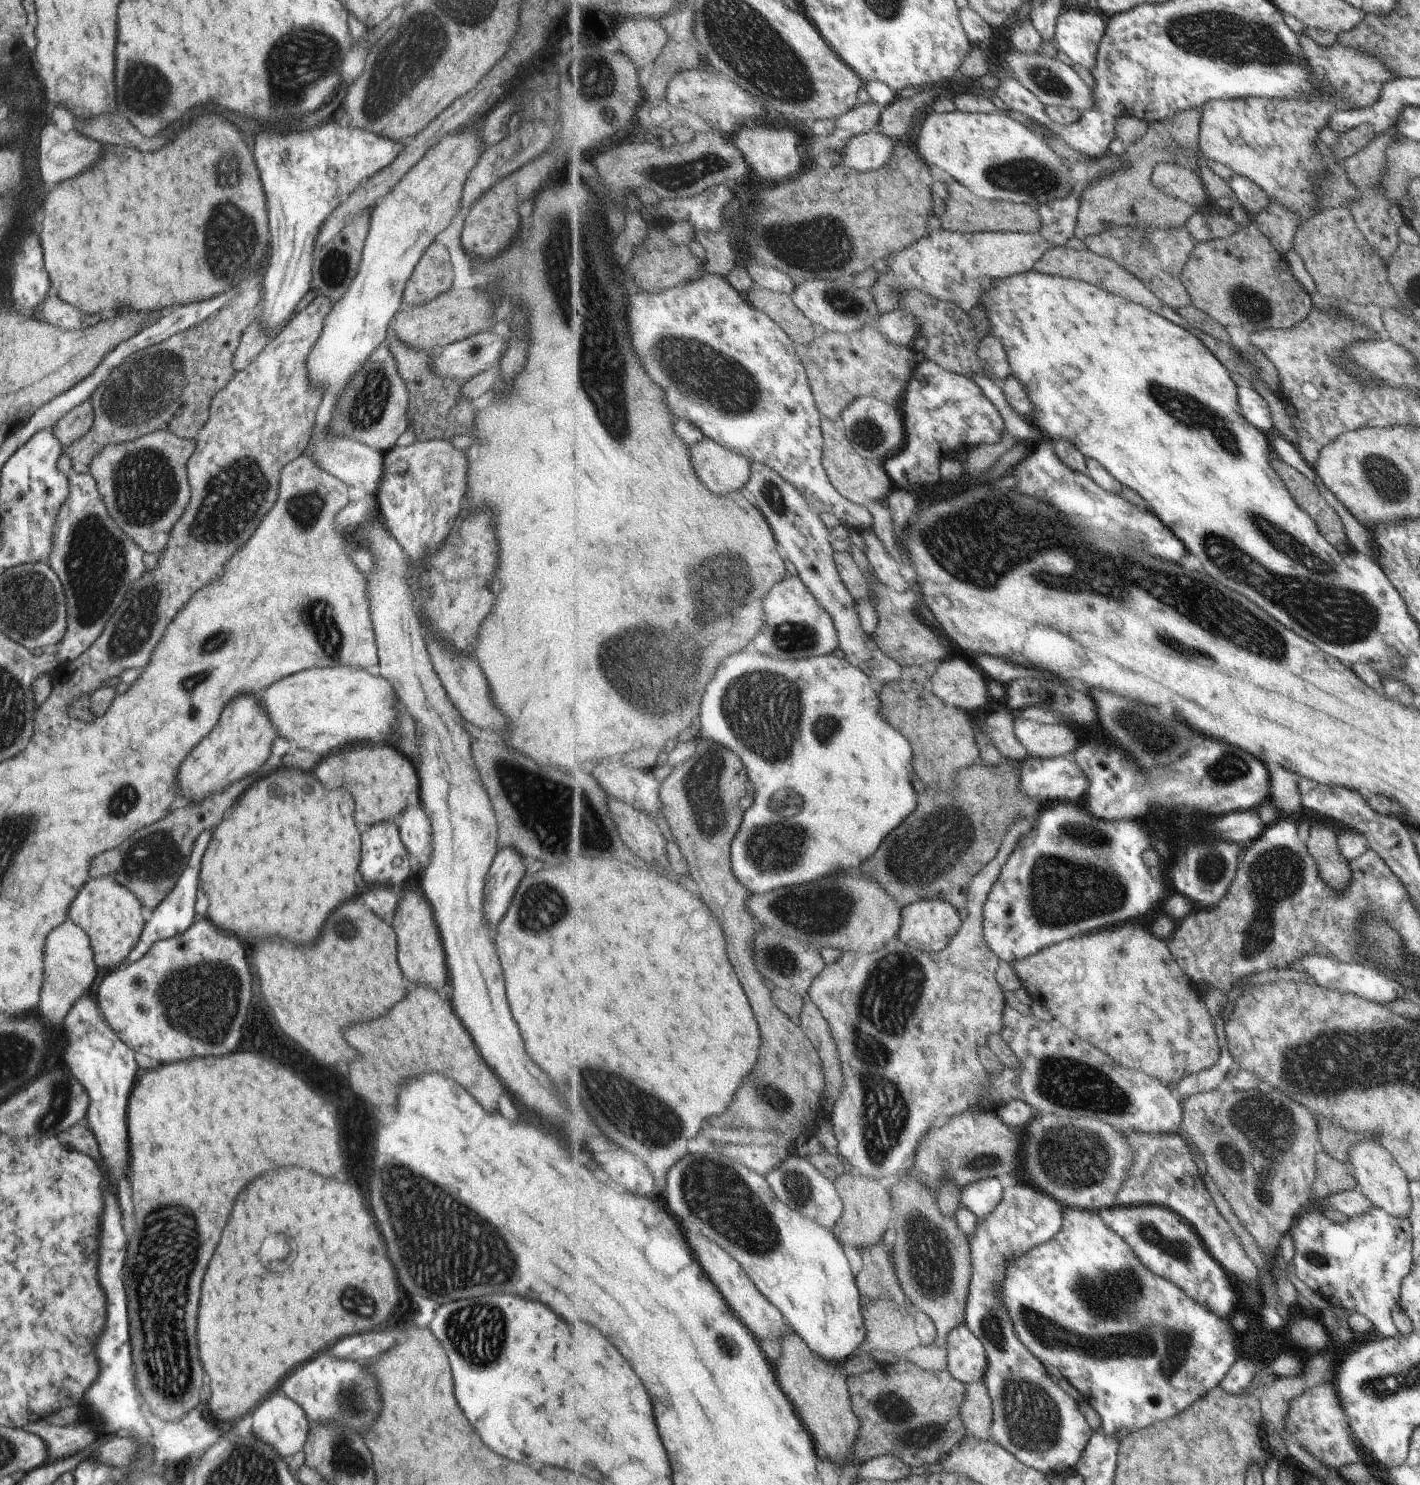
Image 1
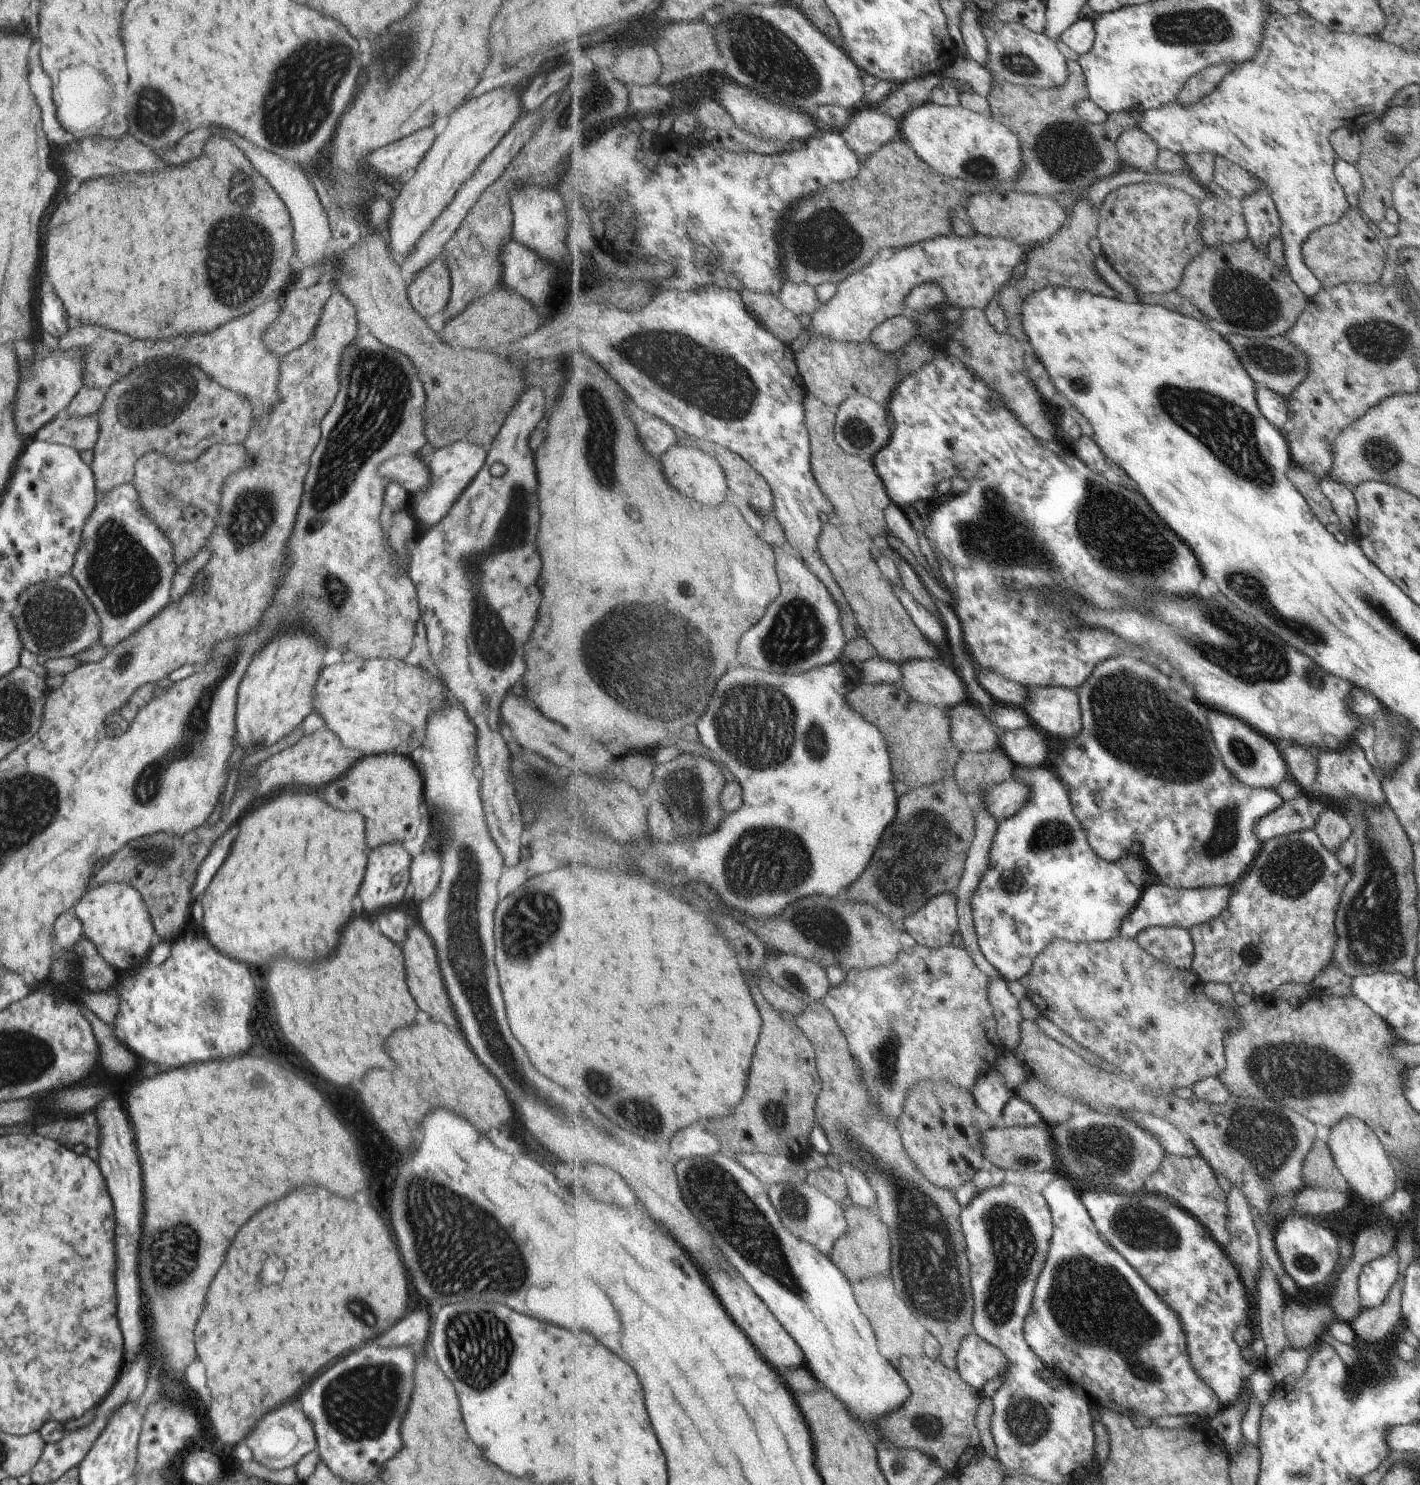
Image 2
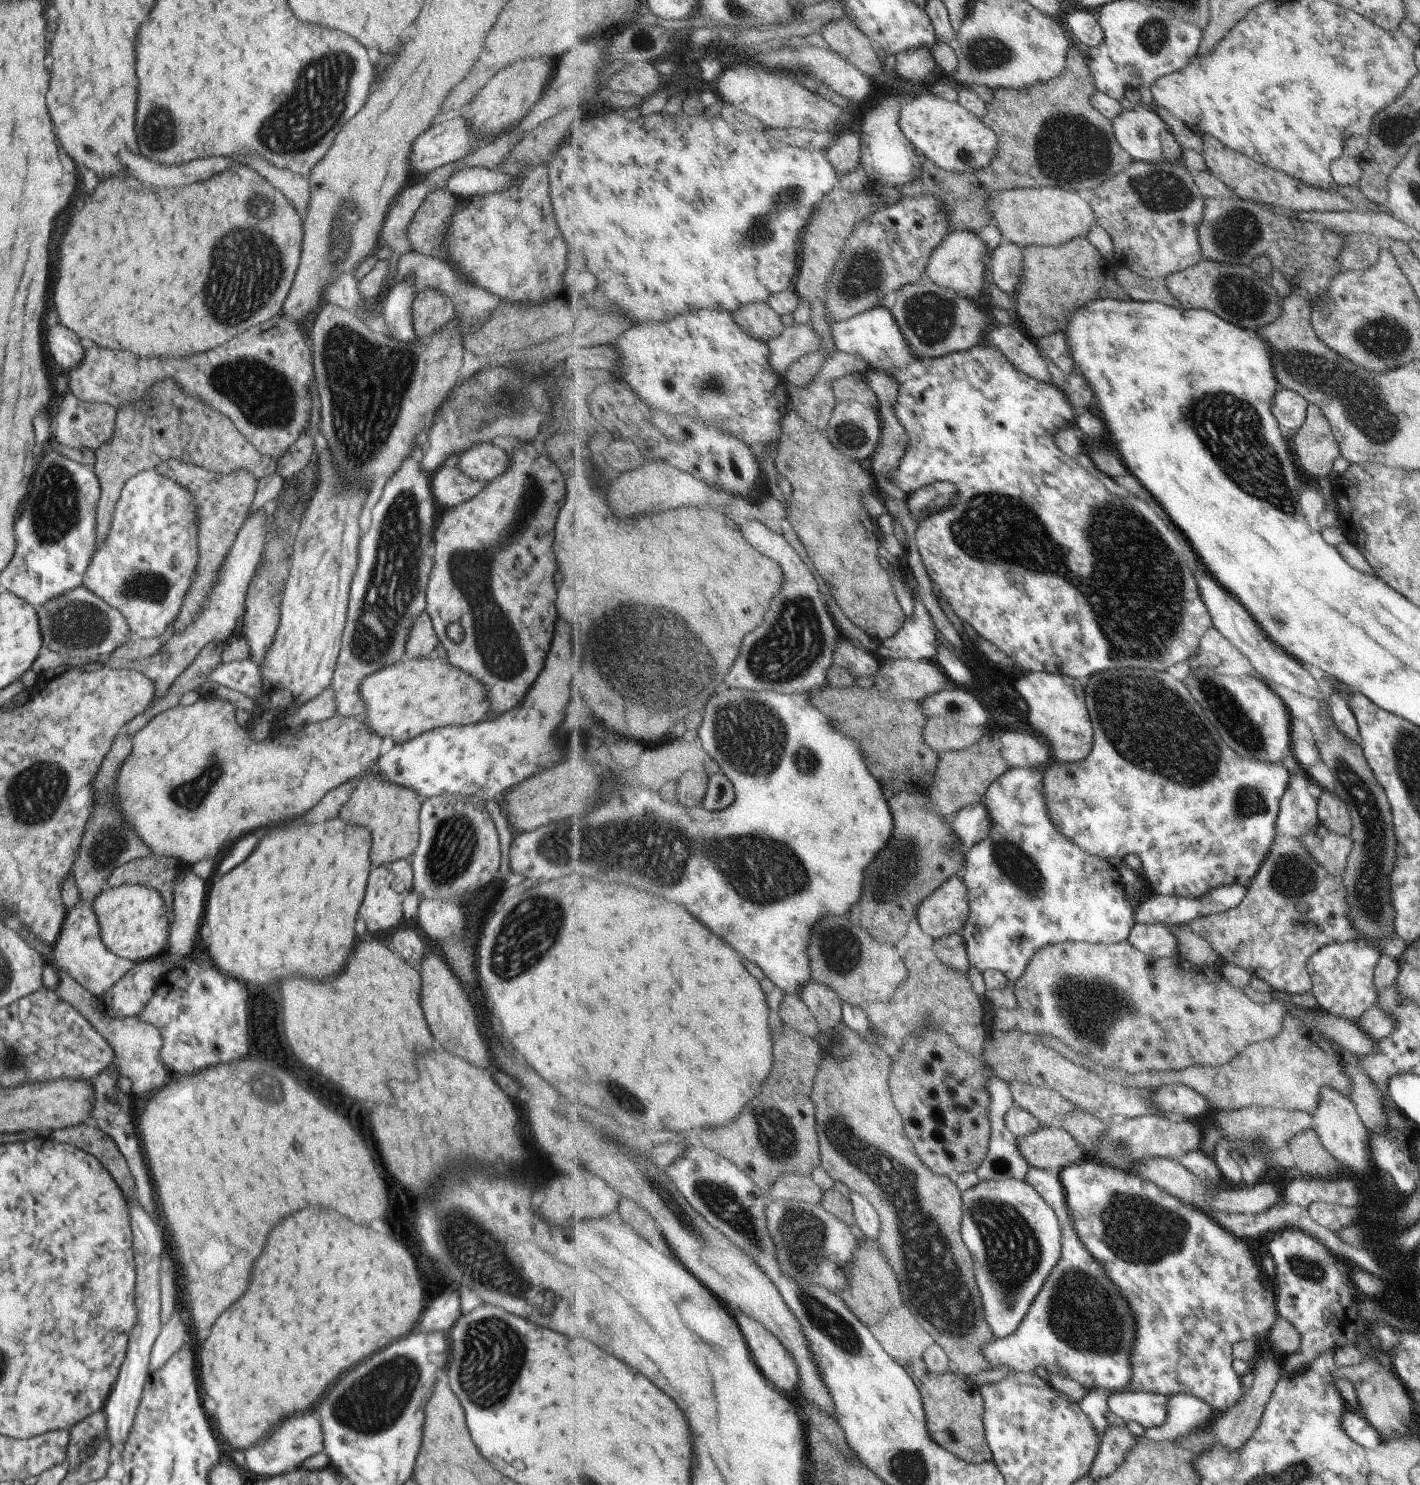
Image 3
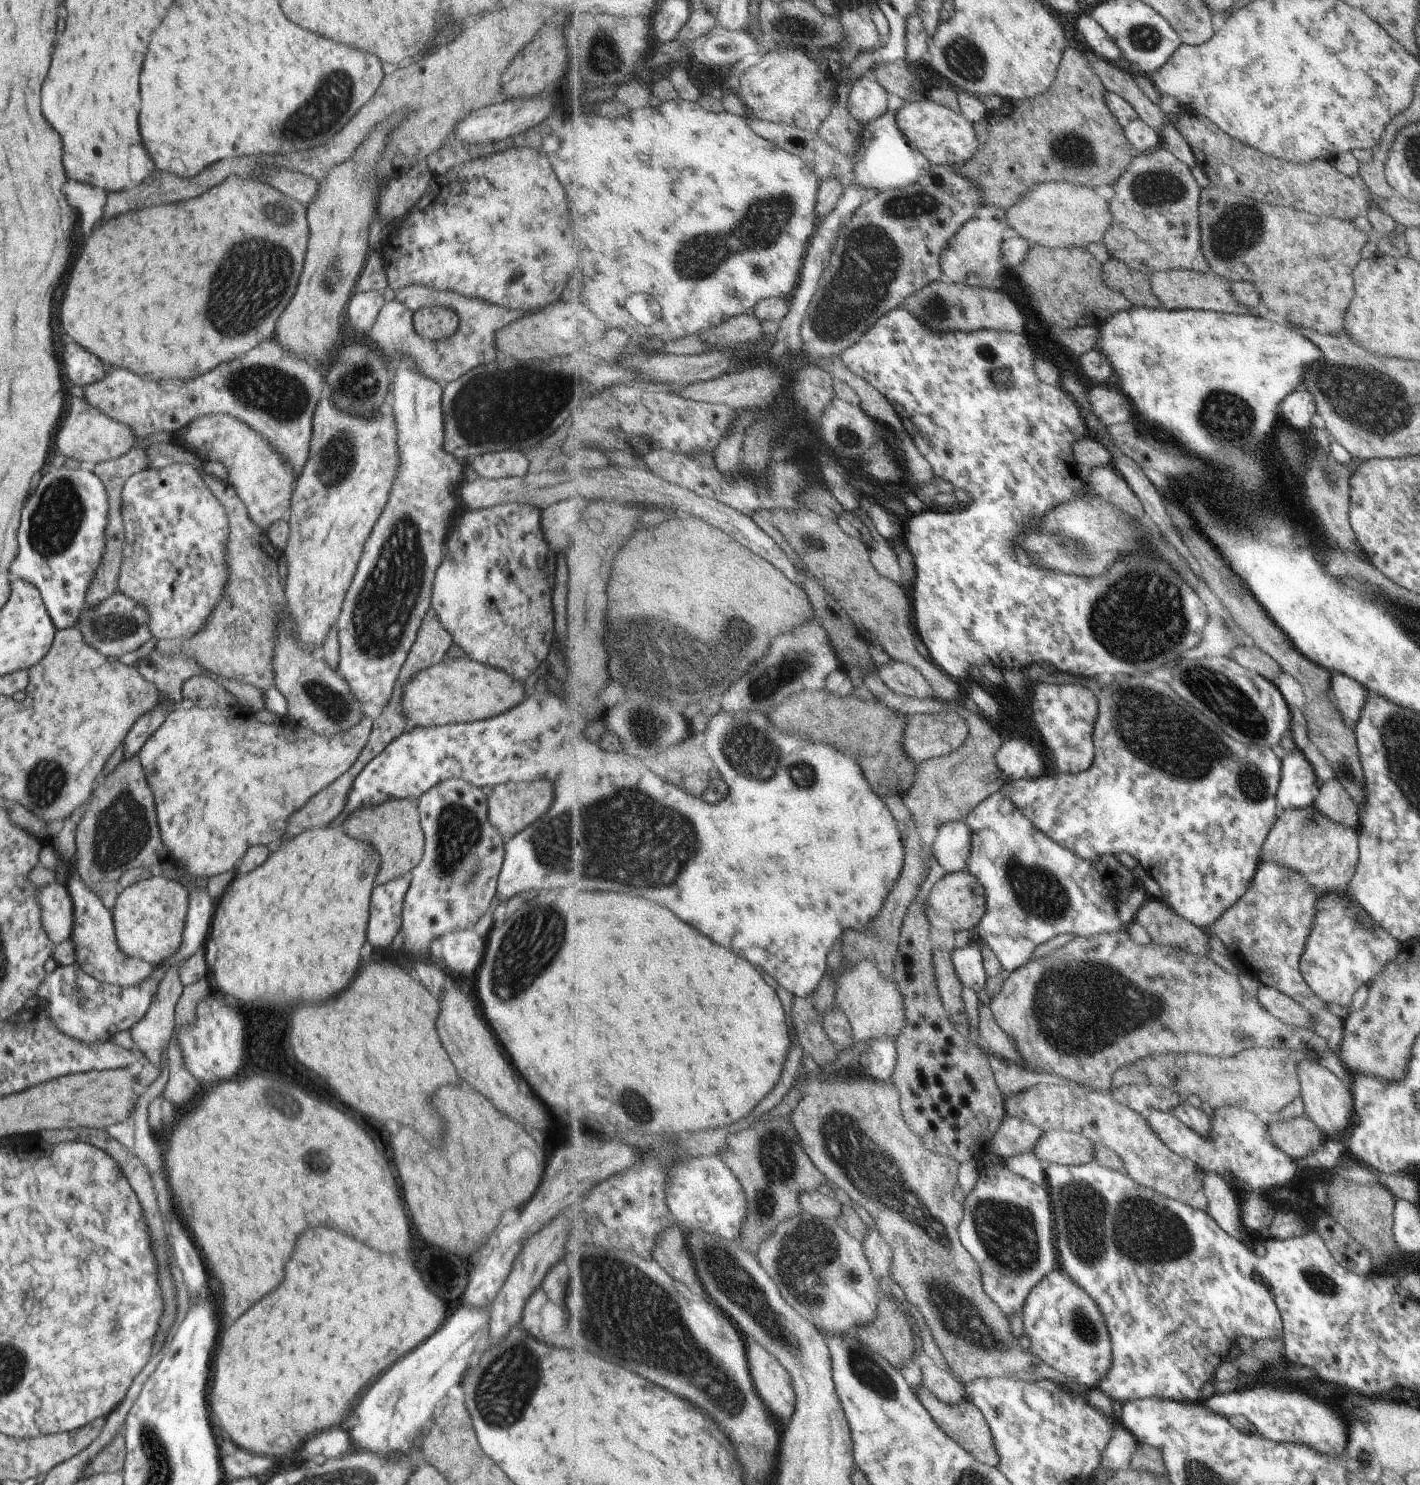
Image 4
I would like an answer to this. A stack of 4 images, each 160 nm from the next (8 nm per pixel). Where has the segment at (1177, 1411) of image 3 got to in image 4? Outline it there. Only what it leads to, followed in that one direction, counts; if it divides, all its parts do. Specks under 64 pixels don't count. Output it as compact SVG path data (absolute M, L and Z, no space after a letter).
M1270 1384L1237 1388L1223 1394L1212 1394L1205 1399L1206 1405L1215 1412L1230 1418L1244 1416L1254 1427L1255 1433L1275 1443L1307 1445L1330 1457L1342 1456L1346 1446L1346 1428L1334 1409L1325 1402L1319 1402L1307 1395L1302 1388L1280 1389Z

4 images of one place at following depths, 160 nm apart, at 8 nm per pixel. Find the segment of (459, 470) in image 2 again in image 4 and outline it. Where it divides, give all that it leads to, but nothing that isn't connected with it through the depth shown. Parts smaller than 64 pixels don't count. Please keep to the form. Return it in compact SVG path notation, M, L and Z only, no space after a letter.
M506 449L474 456L470 467L481 477L520 477L527 473L527 458L521 451Z

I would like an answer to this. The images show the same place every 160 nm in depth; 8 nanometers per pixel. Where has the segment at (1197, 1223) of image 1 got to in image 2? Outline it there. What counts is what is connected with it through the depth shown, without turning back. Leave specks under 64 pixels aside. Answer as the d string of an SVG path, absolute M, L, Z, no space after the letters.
M1167 1154L1159 1170L1147 1179L1145 1190L1149 1193L1166 1196L1193 1213L1203 1226L1215 1237L1224 1248L1231 1244L1232 1236L1229 1228L1230 1208L1228 1193L1217 1182L1216 1172L1203 1156L1182 1157Z

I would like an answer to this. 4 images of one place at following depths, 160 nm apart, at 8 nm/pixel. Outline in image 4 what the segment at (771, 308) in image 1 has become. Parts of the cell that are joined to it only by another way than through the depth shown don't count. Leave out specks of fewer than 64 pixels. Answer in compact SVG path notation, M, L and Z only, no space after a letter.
M753 314L736 316L717 328L711 328L701 334L701 338L711 346L733 346L746 341L757 341L763 337L761 320Z

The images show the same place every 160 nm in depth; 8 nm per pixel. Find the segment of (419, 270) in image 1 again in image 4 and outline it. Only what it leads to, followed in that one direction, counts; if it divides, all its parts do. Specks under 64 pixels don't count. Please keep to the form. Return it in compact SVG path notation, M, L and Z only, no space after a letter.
M418 307L413 308L412 327L419 335L431 341L448 339L458 327L458 318L441 307Z

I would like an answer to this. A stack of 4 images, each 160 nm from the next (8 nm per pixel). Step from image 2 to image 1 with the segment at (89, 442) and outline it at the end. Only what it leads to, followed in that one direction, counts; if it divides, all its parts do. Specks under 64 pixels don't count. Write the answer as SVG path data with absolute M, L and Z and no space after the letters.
M89 401L76 406L50 430L62 446L74 443L82 437L93 422L92 406Z

